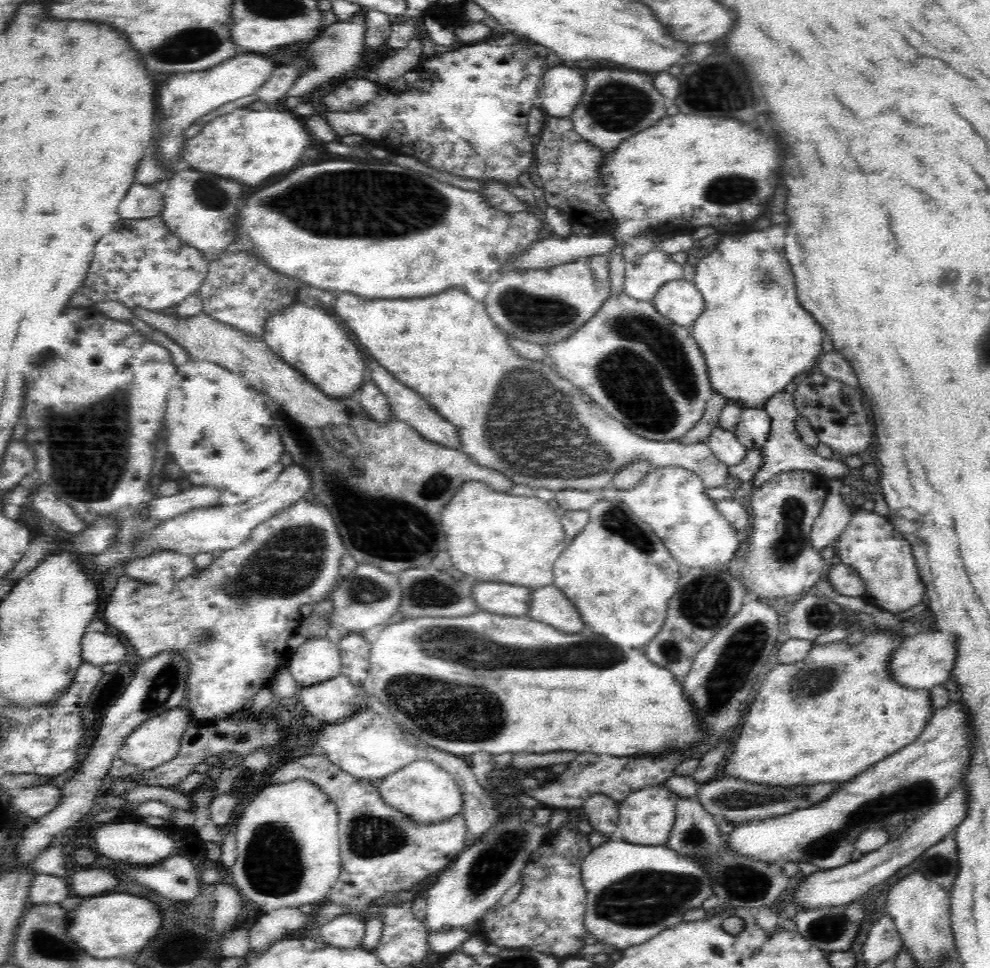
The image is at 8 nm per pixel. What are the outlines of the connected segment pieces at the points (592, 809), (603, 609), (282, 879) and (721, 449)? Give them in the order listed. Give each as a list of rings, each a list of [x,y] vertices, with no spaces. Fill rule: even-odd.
[[[596,794],[588,798],[582,808],[595,833],[606,835],[611,839],[617,836],[619,804],[612,798],[604,794]]]
[[[602,499],[588,512],[588,524],[566,545],[564,554],[560,554],[553,566],[553,584],[580,610],[587,631],[602,634],[612,646],[620,646],[622,654],[628,654],[628,648],[644,648],[660,632],[668,616],[668,601],[675,595],[683,572],[679,572],[680,564],[652,527],[638,518],[626,503]]]
[[[305,779],[288,783],[268,785],[248,804],[238,818],[238,857],[229,875],[248,900],[260,906],[262,913],[302,904],[323,904],[332,885],[338,880],[341,870],[339,814],[336,804],[320,788]]]
[[[718,425],[712,430],[712,434],[706,441],[718,460],[724,465],[728,465],[728,468],[744,460],[747,454],[748,448],[740,444],[735,434],[727,432]]]

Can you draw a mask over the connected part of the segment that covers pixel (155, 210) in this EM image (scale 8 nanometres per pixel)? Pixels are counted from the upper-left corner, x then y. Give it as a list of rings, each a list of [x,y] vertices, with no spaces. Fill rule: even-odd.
[[[158,182],[154,185],[134,183],[118,205],[122,219],[139,219],[156,216],[163,207],[163,192],[168,183]]]

